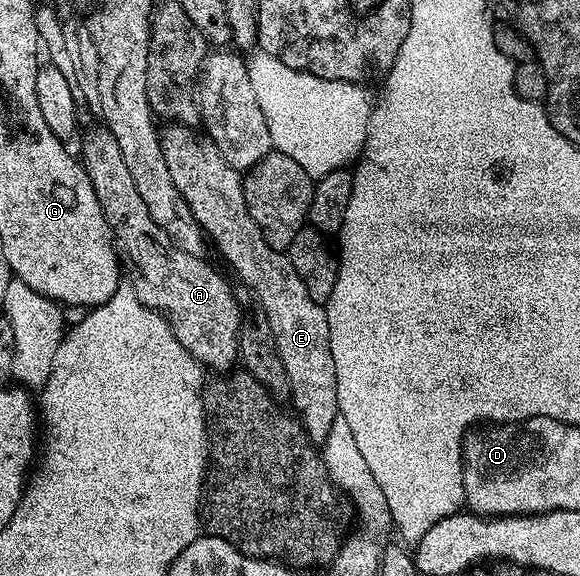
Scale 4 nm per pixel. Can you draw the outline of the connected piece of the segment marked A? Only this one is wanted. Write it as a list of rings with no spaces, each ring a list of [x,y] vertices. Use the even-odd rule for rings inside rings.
[[[99,129],[90,131],[84,138],[84,158],[82,154],[82,165],[90,176],[90,184],[94,184],[94,192],[98,196],[98,204],[102,204],[102,212],[112,229],[112,241],[116,244],[116,253],[120,259],[120,264],[127,281],[134,288],[138,300],[142,300],[142,304],[146,304],[151,310],[158,311],[167,320],[168,327],[174,332],[178,344],[182,344],[182,348],[186,348],[186,352],[190,352],[190,356],[194,356],[201,366],[207,368],[209,371],[216,370],[212,372],[231,371],[233,369],[231,366],[234,364],[237,365],[240,357],[240,319],[242,317],[242,305],[240,306],[239,300],[236,299],[236,294],[232,291],[231,284],[208,263],[208,260],[179,250],[166,236],[166,232],[162,232],[162,228],[158,228],[158,224],[154,224],[154,220],[150,220],[150,212],[146,212],[146,204],[142,204],[142,196],[138,196],[138,187],[134,184],[130,171],[126,169],[126,164],[122,160],[122,152],[118,152],[118,140],[114,140],[114,136],[108,129]]]

